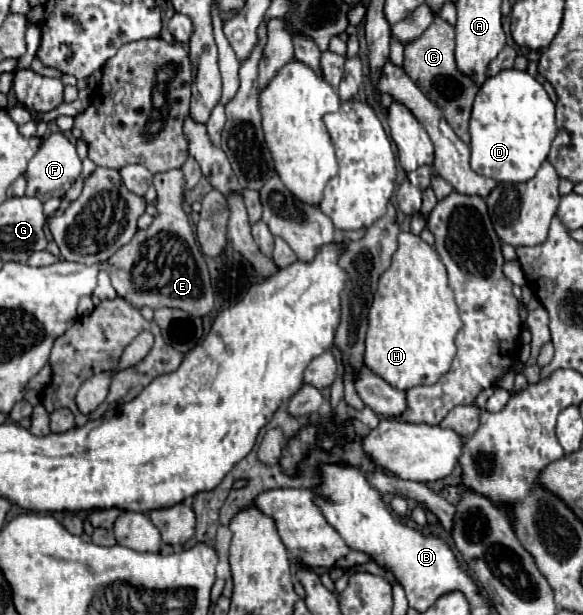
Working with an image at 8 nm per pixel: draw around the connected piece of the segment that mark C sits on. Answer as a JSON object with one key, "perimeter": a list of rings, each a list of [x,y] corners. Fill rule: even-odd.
{"perimeter":[[[436,17],[436,21],[414,41],[404,45],[404,71],[408,73],[408,77],[412,77],[412,81],[420,87],[422,93],[426,93],[426,97],[432,103],[446,103],[442,107],[442,113],[448,121],[448,125],[454,129],[454,133],[462,139],[462,141],[470,141],[468,135],[468,121],[470,121],[470,113],[472,113],[472,103],[474,103],[474,95],[478,93],[478,85],[464,73],[460,73],[456,69],[456,57],[454,57],[454,27],[448,25],[444,19]]]}

